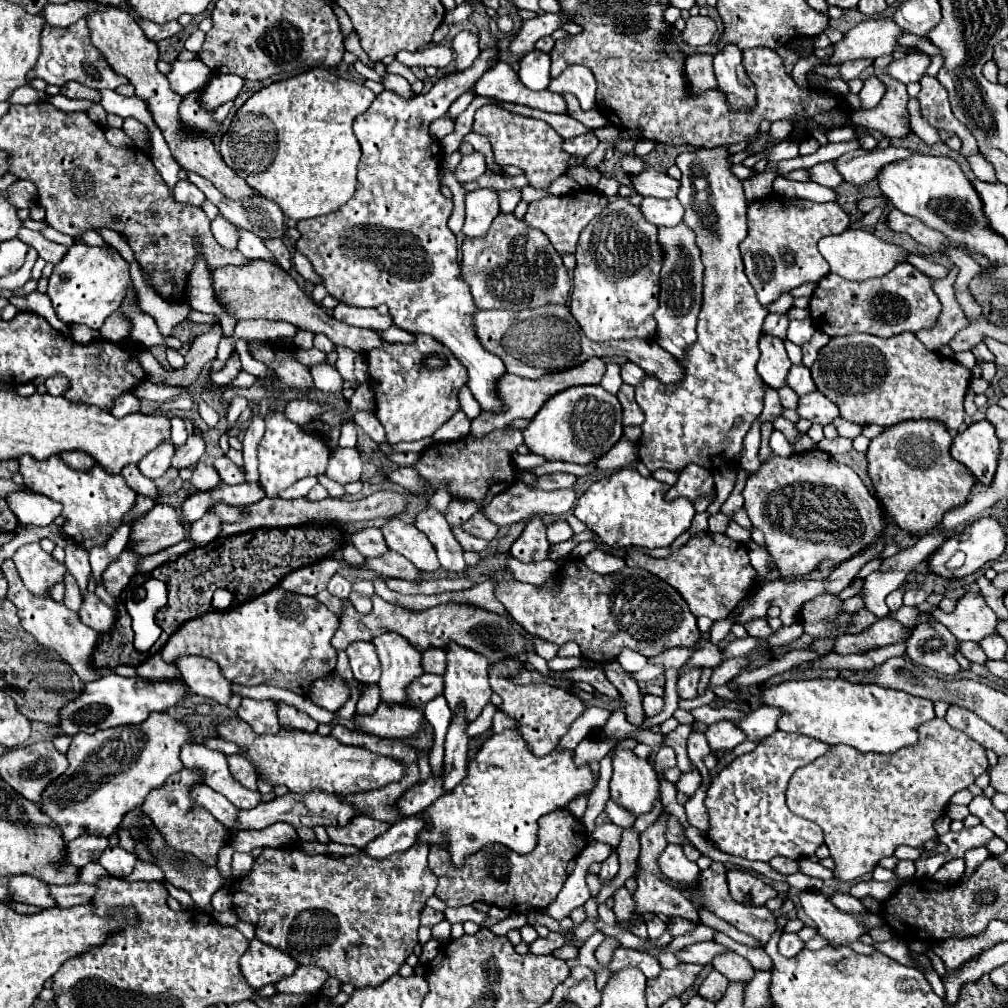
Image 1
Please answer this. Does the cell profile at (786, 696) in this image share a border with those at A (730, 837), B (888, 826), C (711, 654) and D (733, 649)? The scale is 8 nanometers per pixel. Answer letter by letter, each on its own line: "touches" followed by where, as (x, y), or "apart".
A: touches (804, 735)
B: touches (884, 753)
C: apart
D: apart

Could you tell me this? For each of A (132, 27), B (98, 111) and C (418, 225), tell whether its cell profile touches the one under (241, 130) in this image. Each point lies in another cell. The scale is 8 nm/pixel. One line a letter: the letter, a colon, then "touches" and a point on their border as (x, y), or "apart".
A: touches (236, 173)
B: apart
C: touches (357, 166)

